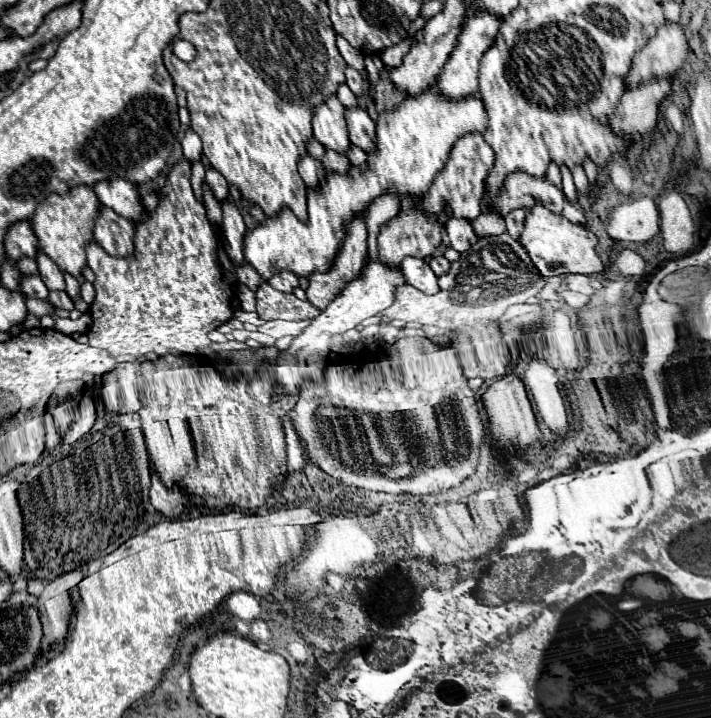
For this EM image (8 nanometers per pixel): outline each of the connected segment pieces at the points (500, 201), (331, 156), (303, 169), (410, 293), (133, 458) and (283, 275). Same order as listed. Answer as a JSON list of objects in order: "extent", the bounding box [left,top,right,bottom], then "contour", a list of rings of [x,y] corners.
[{"extent":[482,173,566,217],"contour":[[[512,173],[504,179],[498,193],[482,197],[482,213],[496,213],[506,217],[510,211],[528,209],[530,205],[544,205],[552,213],[562,213],[566,197],[546,177],[536,179],[528,173]]]},{"extent":[320,151,350,173],"contour":[[[326,151],[324,157],[320,159],[320,163],[326,171],[334,171],[334,173],[346,173],[346,169],[350,167],[346,155],[340,155],[340,153],[334,153],[334,151]]]},{"extent":[300,155,324,187],"contour":[[[306,155],[300,159],[300,173],[304,177],[304,183],[310,187],[310,185],[318,185],[318,181],[322,181],[324,169],[318,165],[318,159]]]},{"extent":[382,233,544,331],"contour":[[[508,233],[478,239],[470,251],[462,253],[442,277],[436,295],[424,295],[410,285],[400,285],[394,291],[394,303],[382,311],[386,319],[402,319],[408,323],[436,325],[446,331],[456,331],[468,323],[490,323],[506,313],[510,305],[528,303],[544,287],[544,277],[534,269],[528,253]]]},{"extent":[18,397,150,581],"contour":[[[98,397],[96,401],[96,423],[90,429],[90,433],[76,441],[74,445],[64,445],[58,449],[52,449],[48,453],[44,453],[42,461],[38,465],[34,465],[34,469],[26,475],[24,483],[18,487],[18,499],[20,499],[20,507],[22,507],[22,515],[24,515],[24,563],[28,565],[28,569],[38,577],[38,579],[46,579],[52,581],[54,577],[72,571],[72,569],[80,569],[84,563],[90,563],[94,559],[106,557],[108,553],[112,553],[114,549],[118,549],[124,541],[128,541],[130,537],[134,537],[136,527],[142,521],[144,515],[144,505],[148,503],[148,487],[150,487],[150,463],[148,463],[148,453],[146,453],[146,445],[144,445],[144,435],[142,435],[142,427],[140,427],[140,417],[136,413],[126,413],[126,415],[106,415],[104,411],[104,403],[102,397]]]},{"extent":[268,271,298,293],"contour":[[[278,271],[278,273],[274,273],[274,275],[268,279],[268,283],[270,283],[274,289],[278,289],[278,291],[290,293],[290,291],[294,291],[294,289],[298,287],[298,275],[294,275],[292,271]]]}]

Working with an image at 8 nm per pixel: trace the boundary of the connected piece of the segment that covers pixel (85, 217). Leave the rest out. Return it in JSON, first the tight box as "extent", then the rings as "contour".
{"extent":[30,185,100,277],"contour":[[[78,185],[70,189],[70,193],[64,197],[56,193],[46,197],[46,201],[42,201],[36,207],[34,217],[30,217],[30,227],[38,241],[38,251],[48,255],[62,271],[78,277],[86,265],[84,247],[92,241],[92,225],[98,207],[100,203],[94,197],[94,191],[86,185]]]}

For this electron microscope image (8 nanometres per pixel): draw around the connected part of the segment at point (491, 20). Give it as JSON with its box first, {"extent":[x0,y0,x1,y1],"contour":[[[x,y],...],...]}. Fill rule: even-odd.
{"extent":[434,13,500,103],"contour":[[[476,13],[476,17],[466,19],[466,23],[462,25],[462,31],[456,37],[456,45],[454,45],[448,61],[444,63],[444,69],[436,77],[434,87],[436,87],[438,95],[442,95],[444,99],[448,99],[452,103],[458,103],[458,101],[474,95],[474,89],[478,87],[478,63],[480,63],[482,55],[486,53],[486,49],[492,45],[498,25],[500,25],[500,19],[496,19],[488,13]]]}

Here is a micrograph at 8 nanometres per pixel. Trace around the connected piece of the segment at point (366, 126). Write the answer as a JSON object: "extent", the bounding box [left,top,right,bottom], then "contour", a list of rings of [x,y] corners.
{"extent":[346,107,374,149],"contour":[[[360,107],[346,109],[346,123],[348,123],[348,137],[350,143],[360,149],[374,149],[374,121],[368,113]]]}

